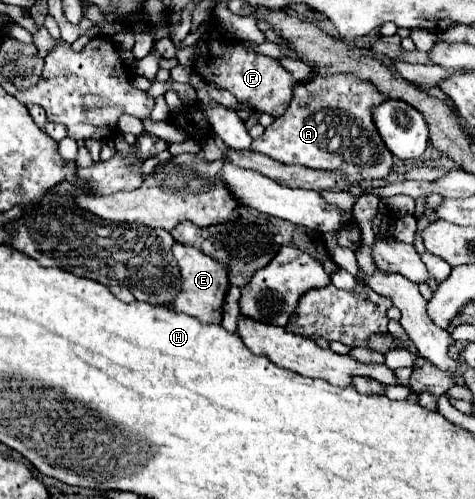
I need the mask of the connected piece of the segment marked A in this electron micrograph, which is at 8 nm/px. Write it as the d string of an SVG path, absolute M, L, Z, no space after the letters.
M354 72L348 74L314 74L308 82L300 82L292 90L292 102L286 108L286 112L276 118L266 132L254 140L252 150L262 152L282 164L300 164L314 170L330 170L344 174L350 182L362 182L362 180L380 180L386 178L392 170L392 152L380 138L376 126L374 126L374 108L382 102L390 100L386 94L382 94L372 82L360 80Z

